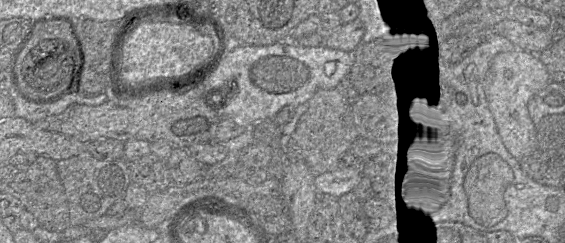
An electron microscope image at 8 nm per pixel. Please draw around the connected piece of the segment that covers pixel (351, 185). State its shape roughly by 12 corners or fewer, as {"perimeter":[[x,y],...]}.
{"perimeter":[[362,166],[315,175],[318,193],[340,198],[353,192]]}

